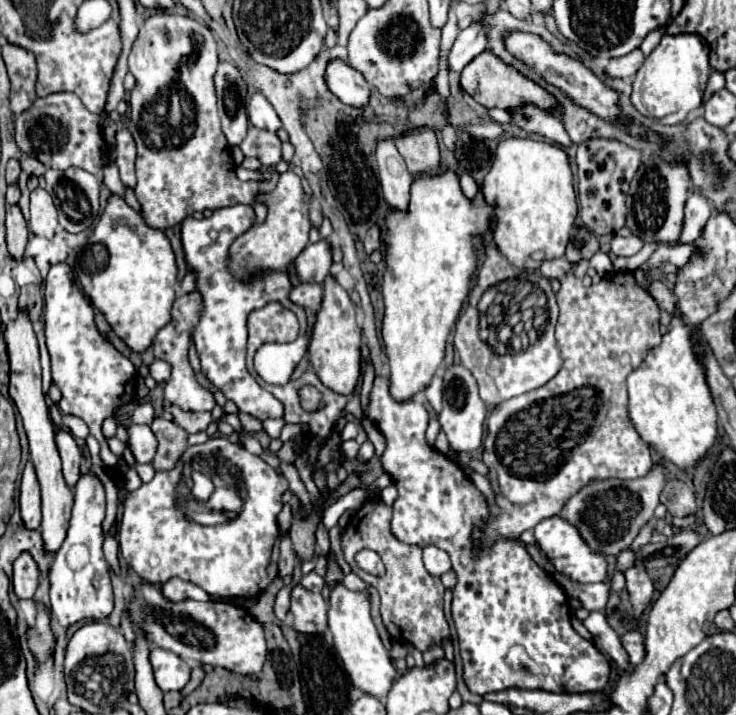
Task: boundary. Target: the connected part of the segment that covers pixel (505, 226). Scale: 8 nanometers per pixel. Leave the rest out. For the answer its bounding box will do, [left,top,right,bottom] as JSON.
[483,138,577,270]

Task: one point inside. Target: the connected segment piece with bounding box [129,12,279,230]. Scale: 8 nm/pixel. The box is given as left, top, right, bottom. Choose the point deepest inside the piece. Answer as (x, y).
(197, 173)

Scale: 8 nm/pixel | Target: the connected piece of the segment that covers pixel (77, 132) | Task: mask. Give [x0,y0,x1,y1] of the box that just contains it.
[15,92,105,174]

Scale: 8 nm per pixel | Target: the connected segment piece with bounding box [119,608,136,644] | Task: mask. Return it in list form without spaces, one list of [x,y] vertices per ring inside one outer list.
[[[126,608],[123,612],[119,629],[120,629],[120,632],[124,635],[127,642],[130,644],[133,644],[136,634],[133,629],[132,622],[130,620],[128,608]]]

